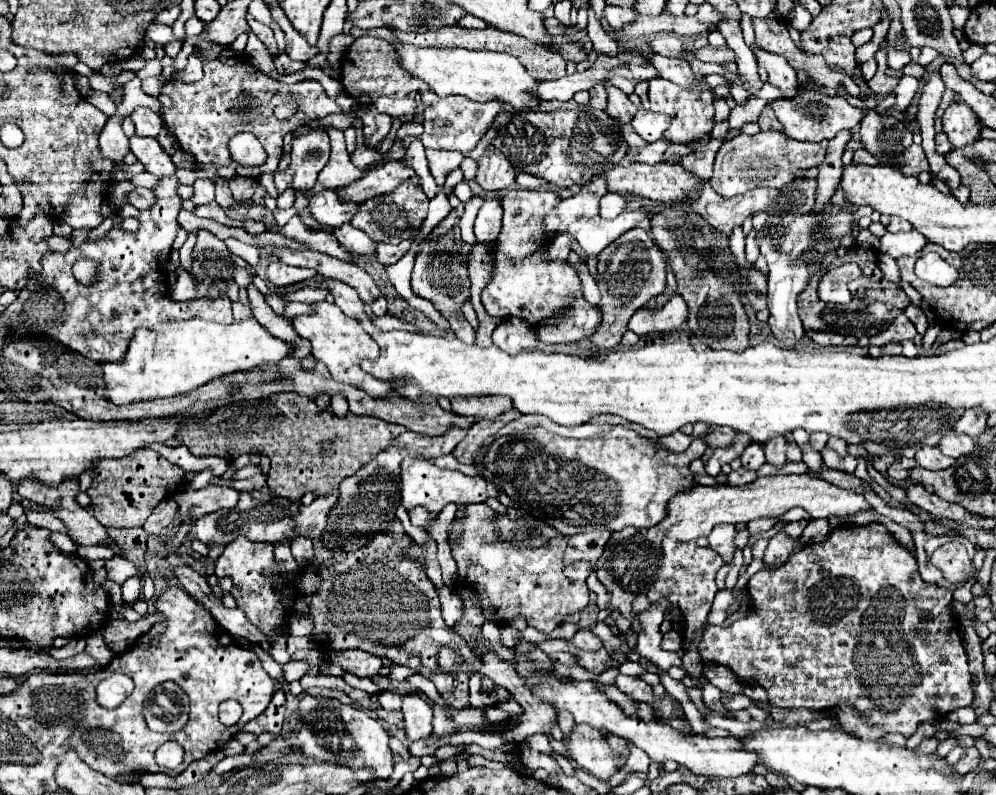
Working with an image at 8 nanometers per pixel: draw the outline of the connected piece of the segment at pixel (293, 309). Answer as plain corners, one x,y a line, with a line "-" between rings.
287,302
284,310
284,315
286,315
286,317
292,318
296,315
313,314
315,311
316,310
313,305
310,304
300,302

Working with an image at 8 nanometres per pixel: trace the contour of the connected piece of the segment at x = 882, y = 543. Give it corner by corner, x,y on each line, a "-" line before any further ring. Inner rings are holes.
870,523
864,527
838,527
832,531
832,535
824,543
816,545
804,545
800,553
792,555
786,563
776,568
763,568
748,581
748,591
754,601
754,611
746,615
744,619
732,623
730,627
716,627
710,625
704,629
702,641
698,645
700,655
704,661
712,661
718,665
726,665
732,669
742,681
760,685
768,693
768,701
778,707
806,707
814,711
826,711
832,707
838,707
842,703
852,705
858,715
868,725
878,725
886,733
900,733
904,737
910,737
916,733
920,723
930,721
942,721
950,711
956,711
960,707
970,707
974,701
972,681
970,681
970,669
968,669
968,657
962,645
960,627
952,611
952,591
922,581
916,565
916,557
912,551
908,551
904,545
900,545
884,525

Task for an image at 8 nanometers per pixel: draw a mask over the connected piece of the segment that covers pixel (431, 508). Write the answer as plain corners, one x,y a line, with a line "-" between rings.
404,459
402,461
402,505
410,511
414,507
424,507
428,513
440,513
444,505
456,503
456,505
470,505
470,503
484,503
490,497
498,499
500,489
488,481
486,477
468,477
460,471
440,469
432,461
426,459

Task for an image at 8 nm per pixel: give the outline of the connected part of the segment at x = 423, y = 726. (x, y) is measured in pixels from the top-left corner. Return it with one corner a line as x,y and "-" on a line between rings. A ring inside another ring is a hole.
408,693
402,701
402,713
404,719
401,723
386,723
385,729
408,749
412,742
432,733
432,707
418,693

